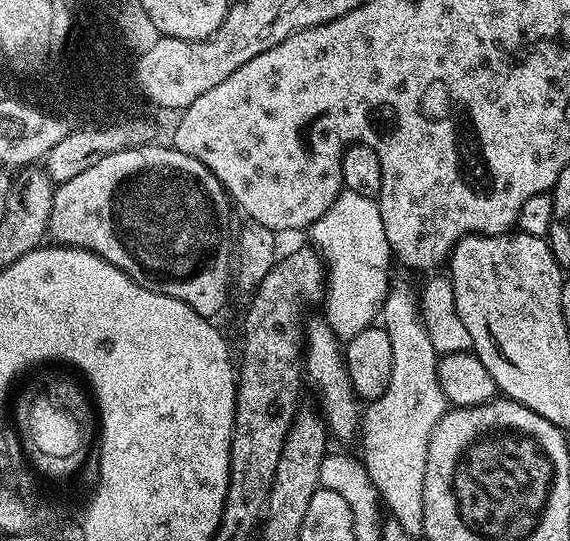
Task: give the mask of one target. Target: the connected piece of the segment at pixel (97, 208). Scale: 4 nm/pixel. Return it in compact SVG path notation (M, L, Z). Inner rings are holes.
M154 141L148 143L145 147L116 151L107 157L103 157L103 161L95 161L95 165L91 165L91 169L83 169L83 173L79 173L79 177L71 177L71 181L56 184L53 192L53 204L51 205L51 217L49 218L47 235L54 244L67 247L86 247L89 251L94 251L96 255L103 257L108 263L115 265L123 273L127 273L127 277L131 277L139 285L143 285L155 293L163 293L167 297L175 297L179 301L183 301L191 309L195 309L195 313L199 313L207 320L212 320L214 318L213 315L219 314L224 309L225 302L229 299L229 287L231 291L231 231L229 235L229 230L231 229L231 211L229 210L229 207L231 208L231 200L219 180L198 159L177 150L172 145L160 147L159 144L160 142ZM189 211L191 211L191 215L211 215L211 219L207 219L205 233L201 233L201 237L205 235L203 241L195 239L195 243L190 243L191 255L189 255L189 246L185 247L185 215L189 215Z

